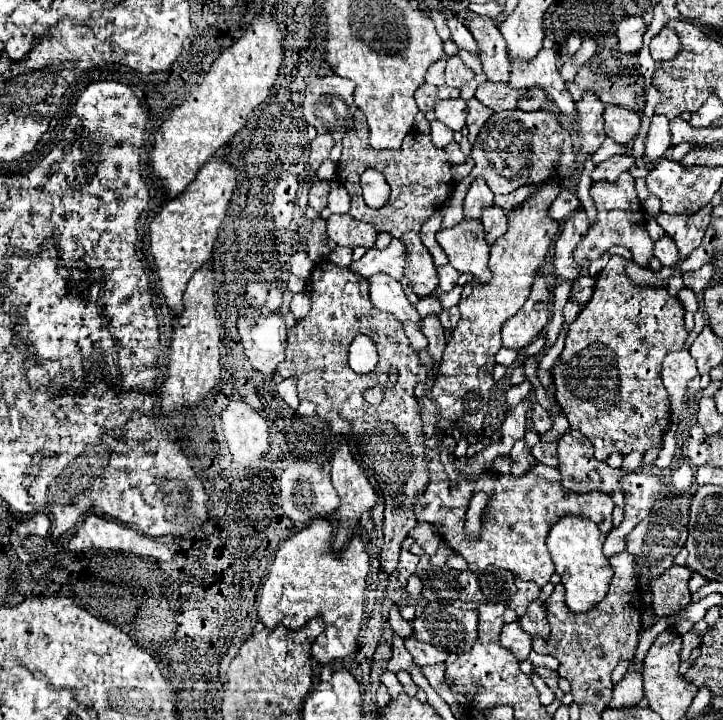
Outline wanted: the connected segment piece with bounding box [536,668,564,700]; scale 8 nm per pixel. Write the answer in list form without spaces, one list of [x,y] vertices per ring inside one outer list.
[[[536,668],[536,672],[540,674],[540,678],[546,682],[546,686],[556,694],[556,698],[560,700],[564,696],[564,692],[558,688],[558,672],[550,670],[550,668]]]

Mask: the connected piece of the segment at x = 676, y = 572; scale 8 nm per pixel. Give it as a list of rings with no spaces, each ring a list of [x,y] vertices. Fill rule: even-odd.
[[[672,566],[660,578],[650,582],[652,592],[652,608],[656,616],[668,616],[690,604],[688,580],[692,572],[686,566]]]

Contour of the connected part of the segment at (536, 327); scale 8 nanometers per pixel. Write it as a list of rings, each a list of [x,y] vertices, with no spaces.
[[[536,274],[528,300],[502,326],[502,346],[522,350],[538,334],[542,334],[552,316],[552,302],[554,298],[550,286],[546,284],[546,276]]]

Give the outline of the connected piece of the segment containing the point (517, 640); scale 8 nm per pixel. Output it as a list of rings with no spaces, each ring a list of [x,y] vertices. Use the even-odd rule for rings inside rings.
[[[518,622],[504,624],[500,634],[500,644],[514,654],[516,660],[526,660],[532,650],[532,638],[522,630]]]

